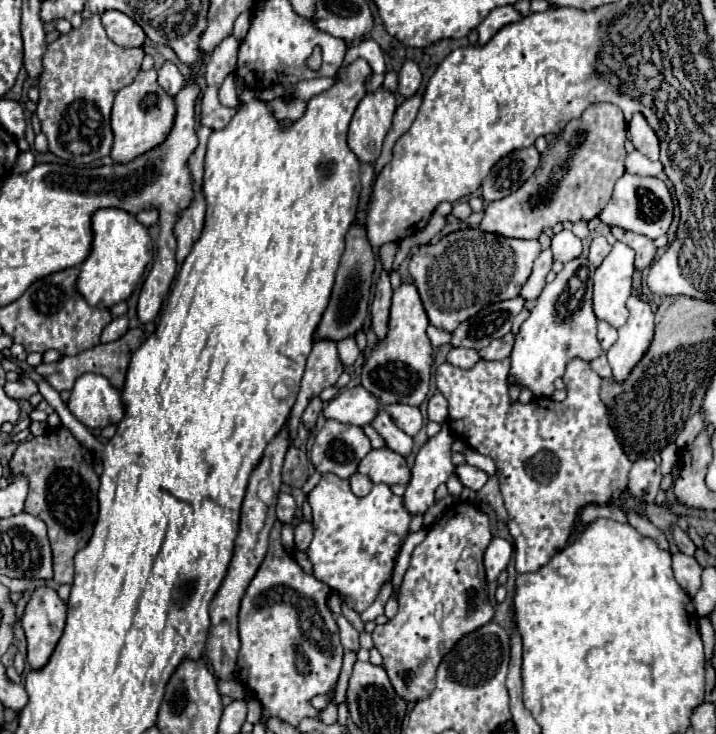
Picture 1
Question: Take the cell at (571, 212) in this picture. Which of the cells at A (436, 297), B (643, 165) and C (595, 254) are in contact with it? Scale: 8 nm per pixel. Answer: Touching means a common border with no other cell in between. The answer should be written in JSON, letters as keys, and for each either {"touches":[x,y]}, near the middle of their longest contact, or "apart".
{"A":{"touches":[505,236]},"B":{"touches":[624,163]},"C":"apart"}

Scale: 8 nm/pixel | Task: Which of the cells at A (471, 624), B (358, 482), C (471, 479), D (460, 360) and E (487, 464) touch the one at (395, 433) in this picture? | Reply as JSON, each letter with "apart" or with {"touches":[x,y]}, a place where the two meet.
{"A":"apart","B":"apart","C":"apart","D":"apart","E":"apart"}

